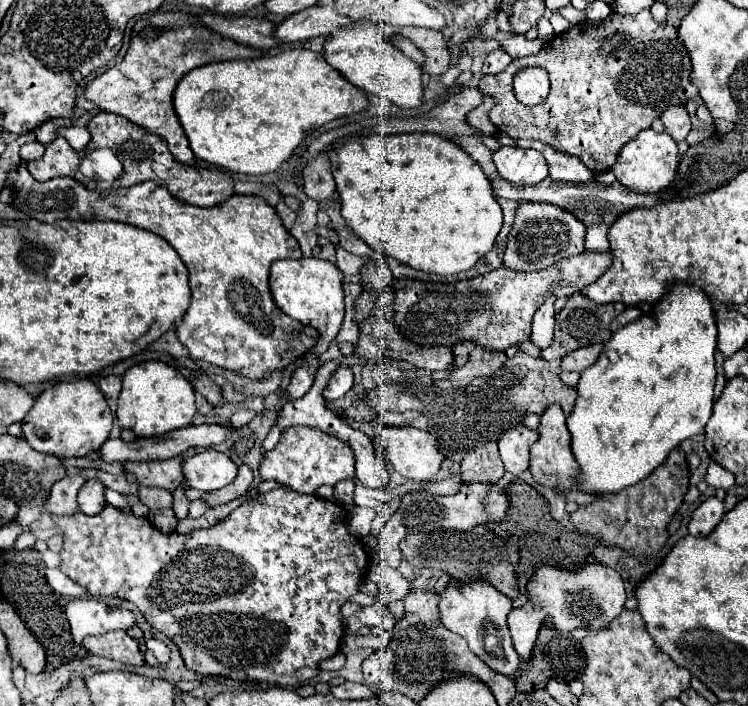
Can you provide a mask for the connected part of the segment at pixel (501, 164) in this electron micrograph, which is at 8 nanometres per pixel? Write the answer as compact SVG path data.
M499 147L493 153L493 163L499 175L517 185L533 185L547 177L547 161L535 149Z

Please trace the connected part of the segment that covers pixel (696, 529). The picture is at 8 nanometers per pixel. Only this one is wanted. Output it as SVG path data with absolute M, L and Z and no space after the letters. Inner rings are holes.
M711 495L707 497L691 515L691 521L689 521L689 533L695 535L695 537L705 537L709 535L721 521L725 509L723 509L723 503Z

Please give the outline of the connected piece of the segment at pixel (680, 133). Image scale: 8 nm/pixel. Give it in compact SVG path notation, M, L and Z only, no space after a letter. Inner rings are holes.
M683 105L669 107L661 115L661 121L665 125L665 133L671 135L677 143L681 143L687 137L687 133L691 131L691 121L689 121L689 115L687 115L687 111L685 111Z

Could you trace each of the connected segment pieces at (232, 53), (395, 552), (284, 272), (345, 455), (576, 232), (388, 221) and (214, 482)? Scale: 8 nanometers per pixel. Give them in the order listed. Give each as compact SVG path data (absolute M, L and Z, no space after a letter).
M153 13L141 17L131 31L131 45L121 65L111 67L103 75L95 77L85 87L85 97L95 103L101 111L109 111L125 117L127 121L139 125L141 129L159 135L167 141L173 157L183 163L197 167L195 155L189 147L189 141L183 133L183 127L177 123L177 115L173 109L173 91L179 79L201 65L229 59L249 59L259 57L259 53L251 47L239 45L233 39L225 39L219 33L197 25L193 21L195 15L185 13Z
M485 483L475 485L463 485L455 495L433 495L429 491L409 491L409 495L401 495L399 509L393 513L393 517L387 521L387 525L381 531L379 549L375 555L377 563L385 563L393 569L399 567L401 555L399 555L399 541L407 537L409 533L429 533L435 529L457 529L457 531L469 531L475 525L483 525L489 521L501 521L507 511L507 493L499 489L497 485L489 487Z
M315 257L309 259L281 259L271 263L271 275L269 275L269 287L275 305L294 320L311 325L319 331L319 339L316 345L305 354L309 364L320 361L319 356L327 351L335 335L339 333L345 305L343 305L343 277L341 271L329 263Z
M289 427L281 433L275 449L263 455L259 465L263 481L277 481L297 493L313 495L321 485L335 485L341 479L355 477L355 455L347 443L311 427Z
M519 203L513 229L509 233L503 267L511 271L539 271L583 253L583 223L579 223L567 211L551 207L547 203Z
M381 133L351 135L331 143L327 159L337 183L341 215L369 247L417 271L435 275L457 275L467 271L491 251L503 225L501 207L479 163L447 137L433 133L401 133L385 137Z
M205 449L183 463L183 473L189 487L199 491L215 491L235 481L237 465L229 455L215 449Z

